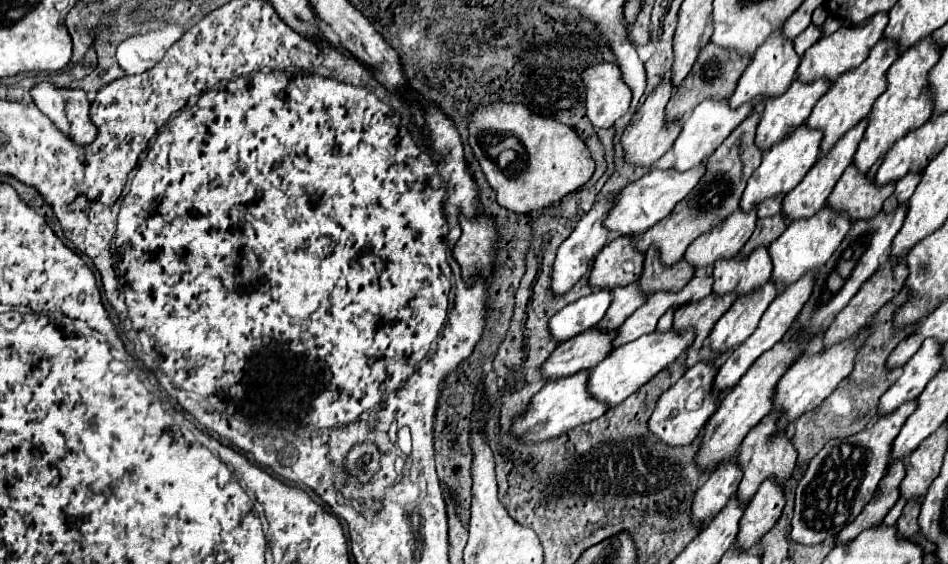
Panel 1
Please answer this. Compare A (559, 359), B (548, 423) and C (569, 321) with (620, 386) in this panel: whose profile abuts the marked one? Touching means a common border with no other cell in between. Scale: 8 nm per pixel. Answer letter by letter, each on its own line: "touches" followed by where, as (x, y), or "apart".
A: touches (602, 359)
B: touches (594, 395)
C: apart

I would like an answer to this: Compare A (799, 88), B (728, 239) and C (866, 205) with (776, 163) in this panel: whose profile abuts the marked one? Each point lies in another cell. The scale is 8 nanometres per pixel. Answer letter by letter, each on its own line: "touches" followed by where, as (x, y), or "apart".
A: touches (784, 137)
B: touches (746, 210)
C: apart

